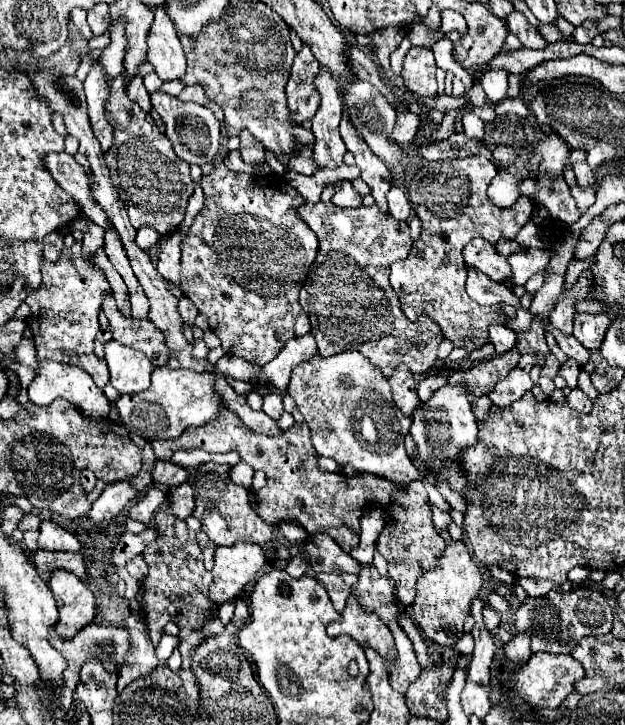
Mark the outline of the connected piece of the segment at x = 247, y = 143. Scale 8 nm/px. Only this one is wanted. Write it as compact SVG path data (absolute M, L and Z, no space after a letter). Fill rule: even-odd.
M243 130L243 132L239 134L239 138L241 138L239 152L241 152L243 162L247 162L247 164L257 164L257 162L263 162L263 160L265 160L263 146L249 134L249 130Z

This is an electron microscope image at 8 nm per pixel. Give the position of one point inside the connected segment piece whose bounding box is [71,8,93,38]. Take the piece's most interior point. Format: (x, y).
(78, 15)

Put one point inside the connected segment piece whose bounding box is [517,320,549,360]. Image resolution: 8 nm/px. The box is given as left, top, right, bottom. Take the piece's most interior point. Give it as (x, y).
(533, 341)

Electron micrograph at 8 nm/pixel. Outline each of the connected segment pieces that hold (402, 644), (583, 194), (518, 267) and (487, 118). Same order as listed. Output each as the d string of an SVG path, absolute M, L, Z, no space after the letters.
M389 622L387 626L395 638L395 648L397 648L397 662L391 666L391 672L389 672L391 688L397 692L405 692L407 686L413 680L417 680L417 676L421 674L421 668L417 664L411 640L405 636L403 628L395 622Z
M571 188L571 196L577 202L577 210L583 216L587 212L587 208L595 202L595 188Z
M527 250L511 256L511 268L513 268L513 278L505 280L505 286L521 286L525 284L537 270L547 268L549 264L549 250Z
M485 100L483 106L475 106L475 104L471 104L471 110L473 110L483 122L491 122L491 120L495 118L493 108L495 108L495 102L491 102L491 100Z

